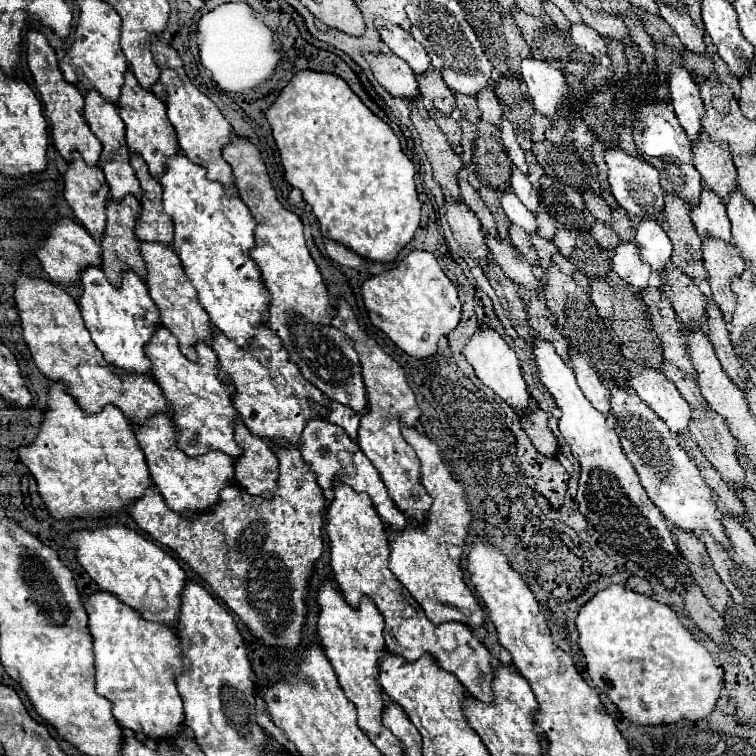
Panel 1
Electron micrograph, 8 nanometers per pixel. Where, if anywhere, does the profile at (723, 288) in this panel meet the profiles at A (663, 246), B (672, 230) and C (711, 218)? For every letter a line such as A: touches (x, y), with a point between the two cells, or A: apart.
A: apart
B: touches (702, 259)
C: touches (717, 238)

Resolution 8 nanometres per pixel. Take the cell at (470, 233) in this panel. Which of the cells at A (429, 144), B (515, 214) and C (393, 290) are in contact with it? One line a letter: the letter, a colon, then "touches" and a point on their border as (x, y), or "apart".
A: touches (454, 199)
B: apart
C: apart

